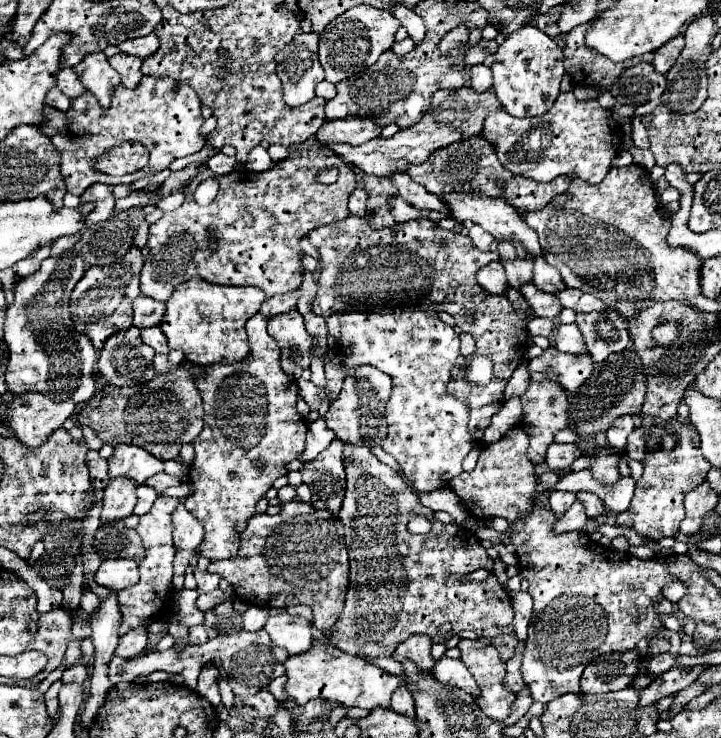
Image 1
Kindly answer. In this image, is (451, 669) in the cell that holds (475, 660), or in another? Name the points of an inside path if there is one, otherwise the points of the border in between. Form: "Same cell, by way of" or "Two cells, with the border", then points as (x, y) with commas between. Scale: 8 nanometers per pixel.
Two cells, with the border (460, 659), (466, 665), (466, 668), (468, 668), (470, 674), (472, 674), (474, 680), (476, 680), (477, 682), (479, 692), (478, 695), (474, 697)

